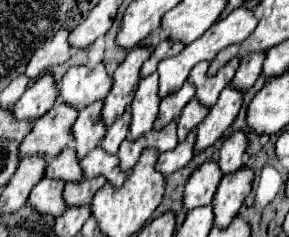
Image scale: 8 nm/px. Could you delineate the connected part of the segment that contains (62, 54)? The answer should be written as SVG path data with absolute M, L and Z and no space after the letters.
M60 30L60 32L56 32L56 36L52 40L48 40L42 48L38 48L34 52L24 74L30 80L36 80L42 74L46 74L52 66L68 62L70 56L72 56L72 50L68 44L68 30Z

